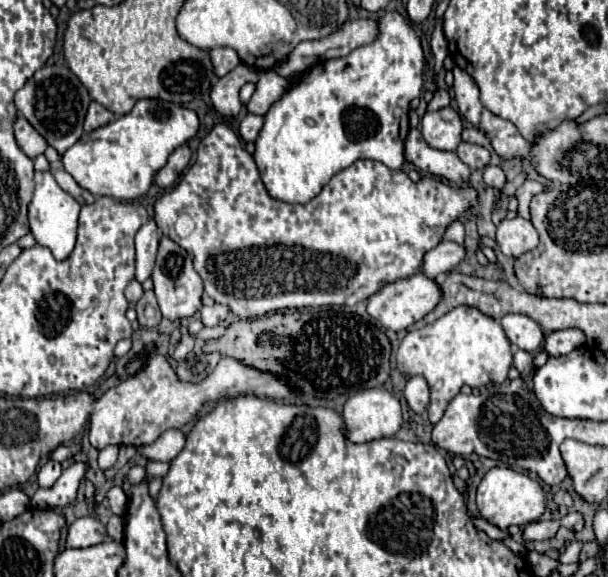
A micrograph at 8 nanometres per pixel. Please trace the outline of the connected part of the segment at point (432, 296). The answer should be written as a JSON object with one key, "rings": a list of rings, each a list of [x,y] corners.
{"rings":[[[416,272],[410,278],[400,278],[396,282],[390,282],[386,286],[382,286],[382,290],[378,290],[376,294],[372,294],[366,300],[366,312],[376,322],[380,322],[384,328],[398,332],[398,330],[404,330],[404,328],[412,326],[420,318],[424,318],[438,302],[440,302],[438,282],[430,280],[430,278],[424,278],[422,272]]]}

